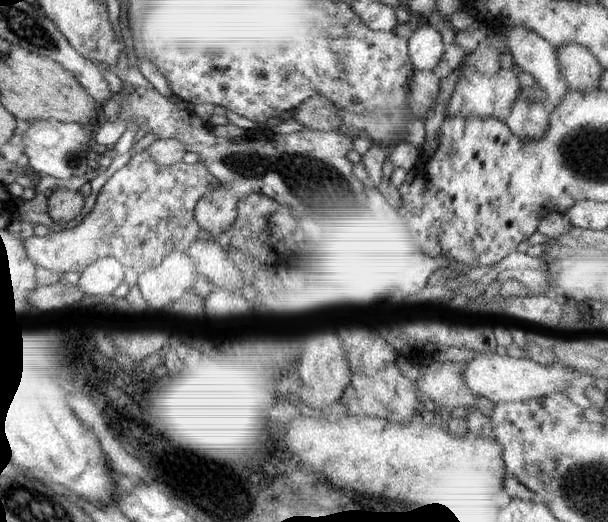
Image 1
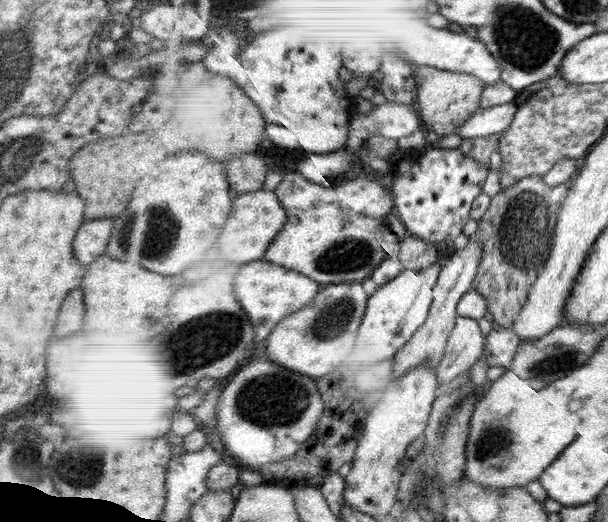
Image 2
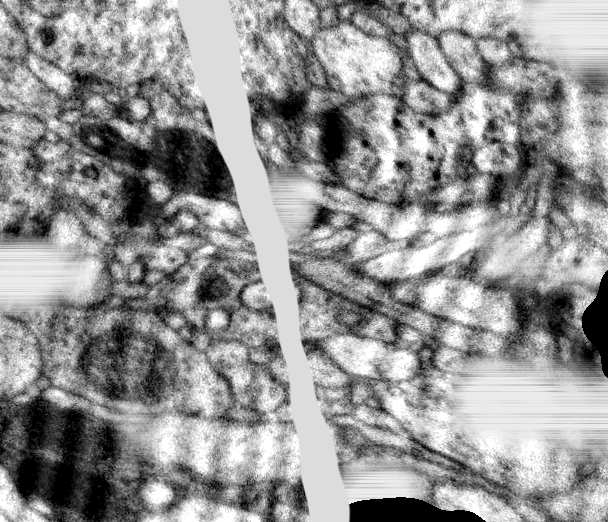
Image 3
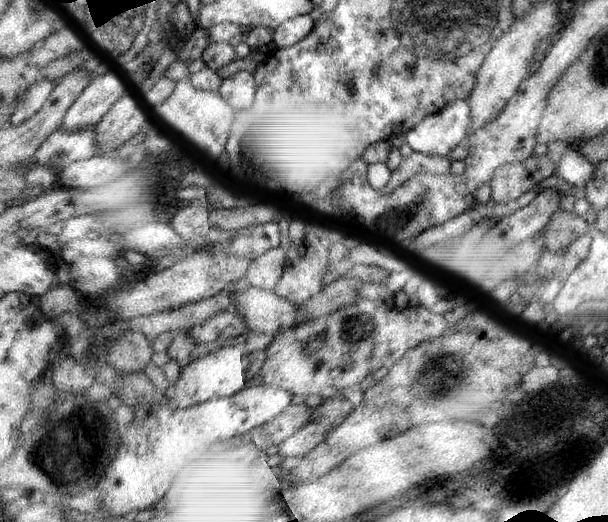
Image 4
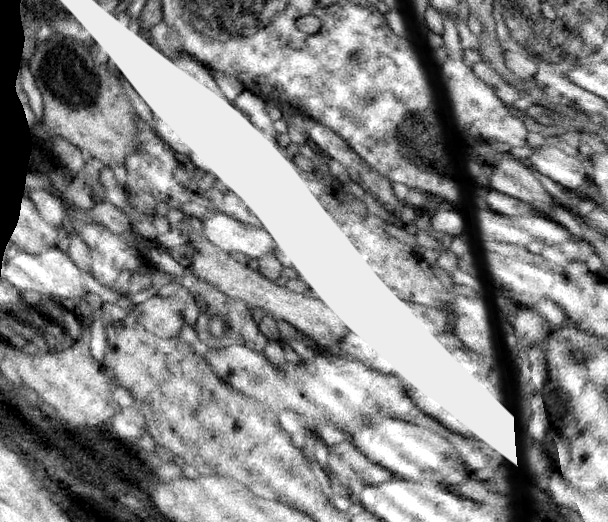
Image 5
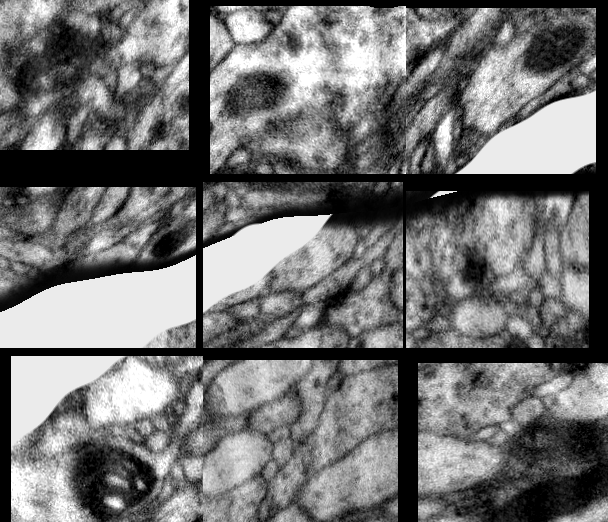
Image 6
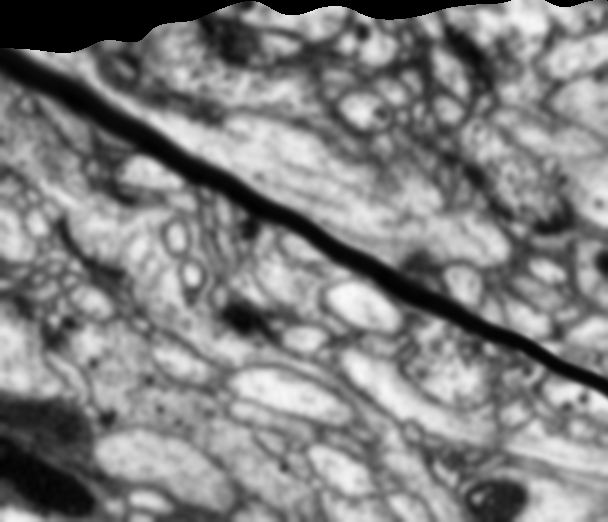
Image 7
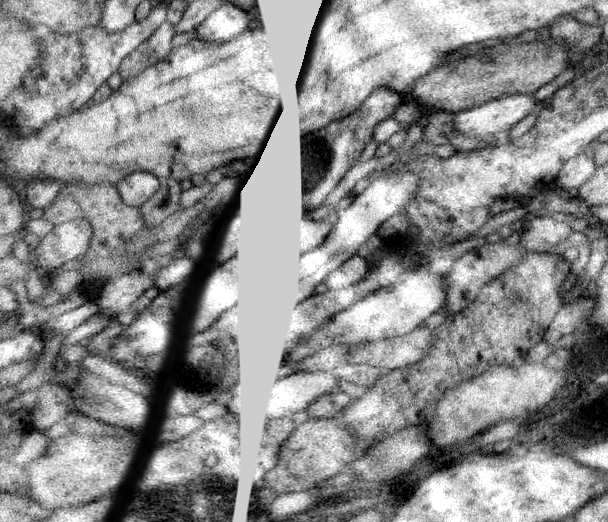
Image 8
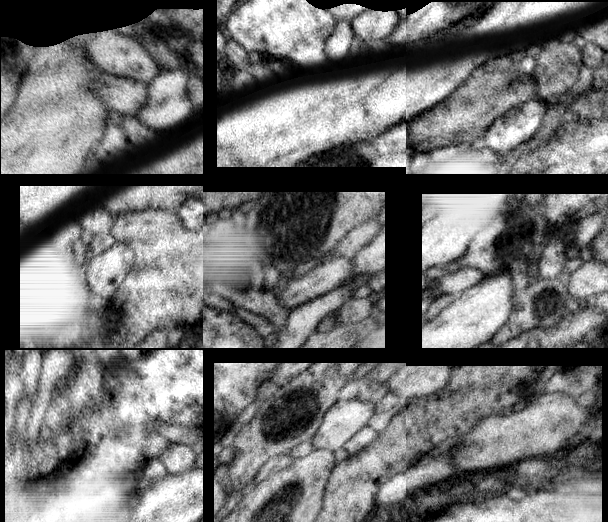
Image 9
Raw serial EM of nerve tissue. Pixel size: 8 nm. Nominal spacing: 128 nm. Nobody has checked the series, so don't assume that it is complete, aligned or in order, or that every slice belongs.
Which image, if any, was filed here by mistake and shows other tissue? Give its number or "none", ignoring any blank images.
2

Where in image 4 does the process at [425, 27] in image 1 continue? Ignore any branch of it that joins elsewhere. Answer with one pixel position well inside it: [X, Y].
[238, 90]

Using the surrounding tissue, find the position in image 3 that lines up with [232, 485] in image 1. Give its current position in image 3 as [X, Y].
[121, 490]

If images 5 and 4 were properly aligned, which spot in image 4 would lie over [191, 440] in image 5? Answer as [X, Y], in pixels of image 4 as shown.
[490, 386]

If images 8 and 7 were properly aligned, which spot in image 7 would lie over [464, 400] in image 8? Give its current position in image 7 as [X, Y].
[170, 460]

